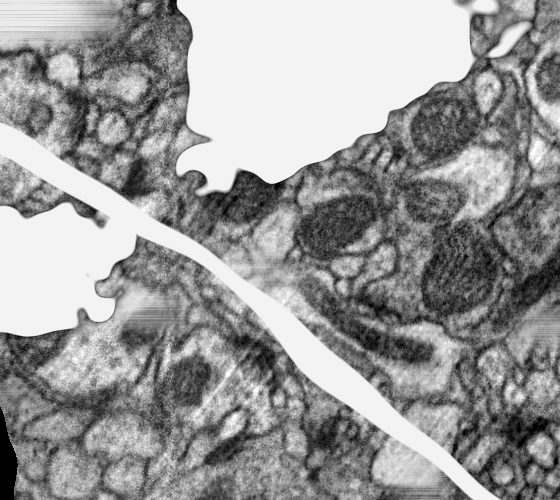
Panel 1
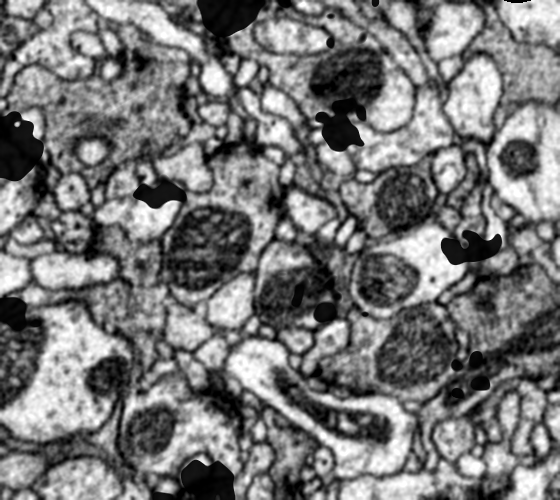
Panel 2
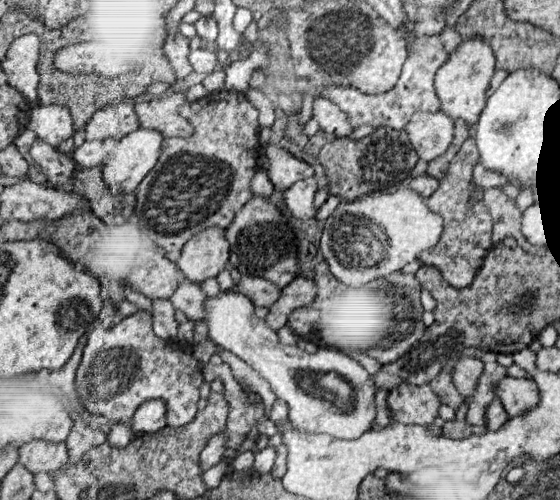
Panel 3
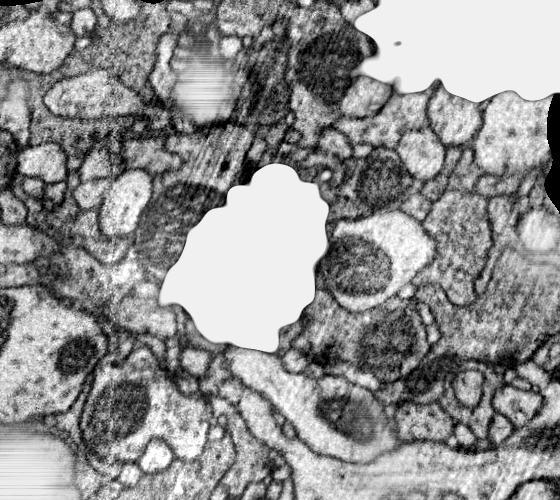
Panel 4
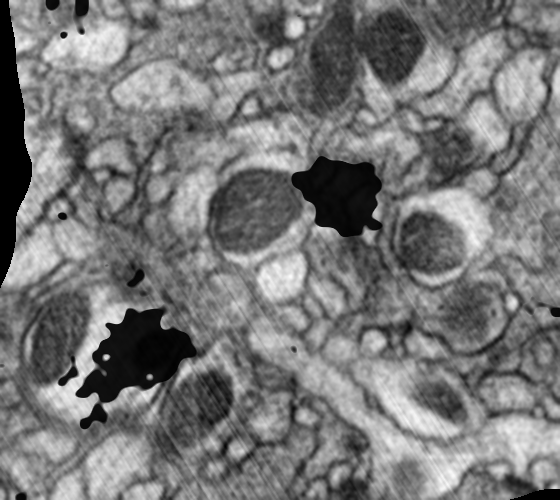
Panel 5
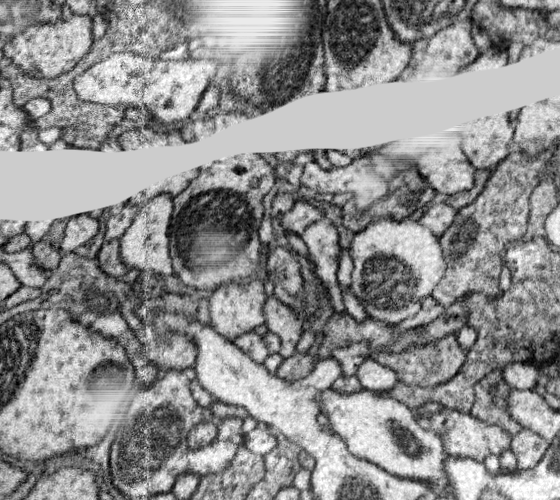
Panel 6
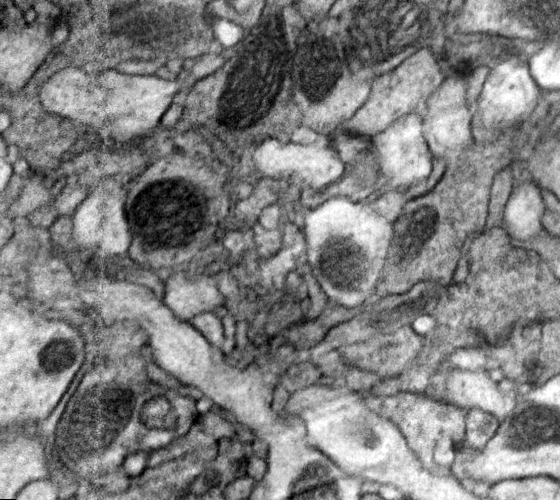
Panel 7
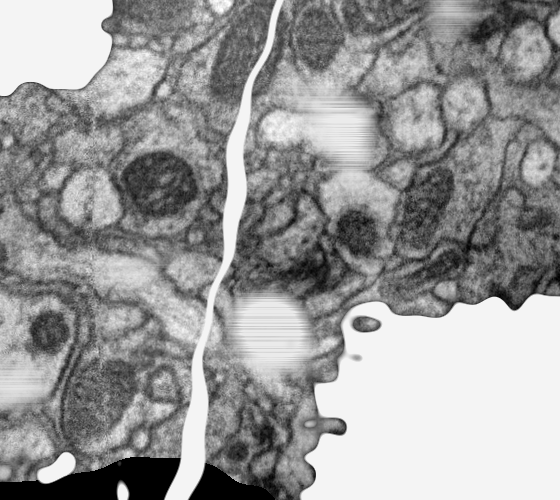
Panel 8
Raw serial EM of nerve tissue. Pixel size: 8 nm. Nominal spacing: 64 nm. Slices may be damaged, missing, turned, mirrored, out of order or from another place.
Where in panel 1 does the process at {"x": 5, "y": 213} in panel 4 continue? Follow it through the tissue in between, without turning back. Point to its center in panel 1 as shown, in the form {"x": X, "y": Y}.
{"x": 51, "y": 192}

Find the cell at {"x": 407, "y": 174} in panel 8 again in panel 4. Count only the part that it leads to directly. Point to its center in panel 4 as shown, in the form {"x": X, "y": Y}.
{"x": 418, "y": 206}

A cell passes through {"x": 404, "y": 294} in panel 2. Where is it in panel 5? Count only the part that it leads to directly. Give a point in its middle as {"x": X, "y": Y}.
{"x": 440, "y": 233}

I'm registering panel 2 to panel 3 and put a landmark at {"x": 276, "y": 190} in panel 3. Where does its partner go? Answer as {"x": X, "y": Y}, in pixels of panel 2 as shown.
{"x": 296, "y": 238}

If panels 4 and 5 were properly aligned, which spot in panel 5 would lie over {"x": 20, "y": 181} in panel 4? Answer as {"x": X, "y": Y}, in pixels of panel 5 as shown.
{"x": 91, "y": 175}

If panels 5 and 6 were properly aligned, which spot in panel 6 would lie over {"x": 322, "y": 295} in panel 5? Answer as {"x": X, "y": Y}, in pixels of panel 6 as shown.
{"x": 279, "y": 326}

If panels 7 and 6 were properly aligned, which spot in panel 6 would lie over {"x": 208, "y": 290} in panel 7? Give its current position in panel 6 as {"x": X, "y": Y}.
{"x": 253, "y": 311}

